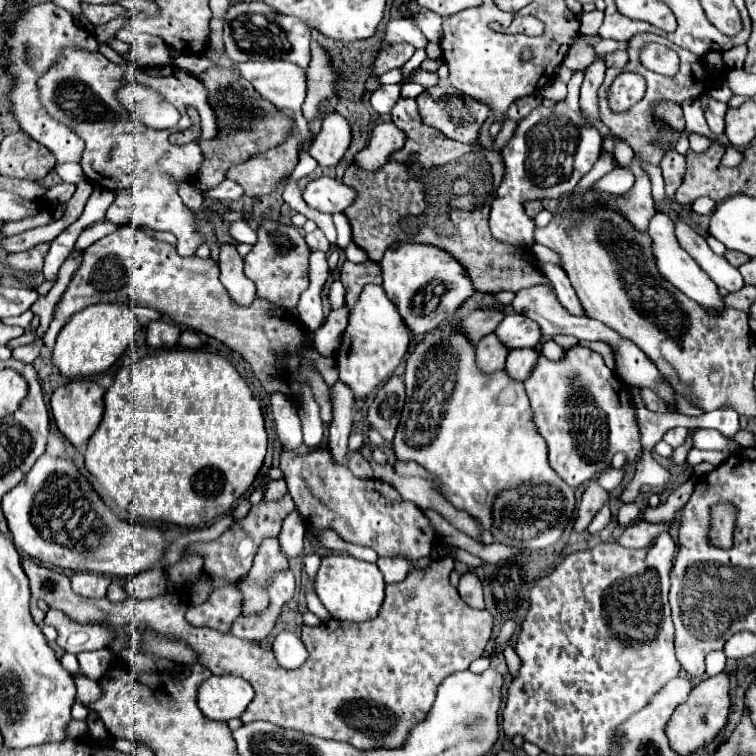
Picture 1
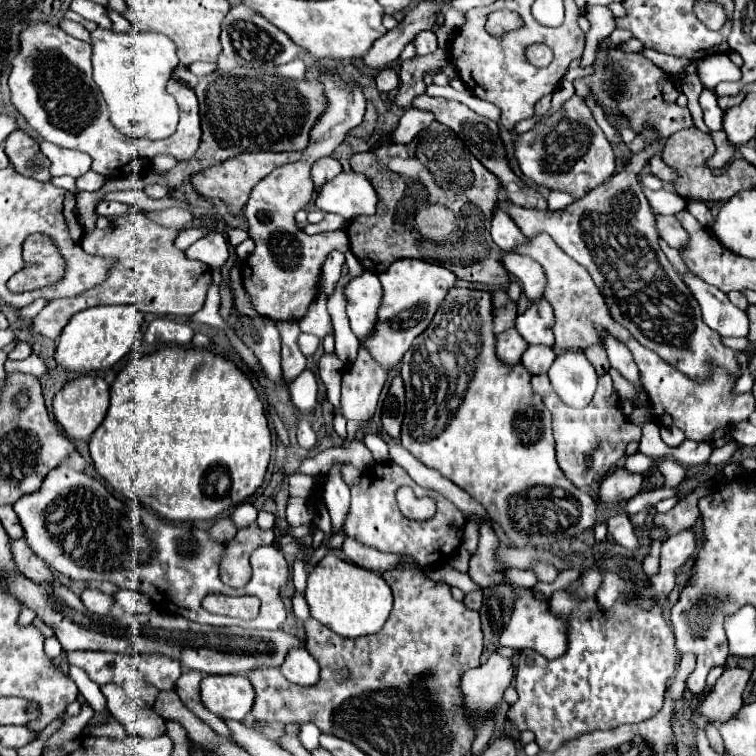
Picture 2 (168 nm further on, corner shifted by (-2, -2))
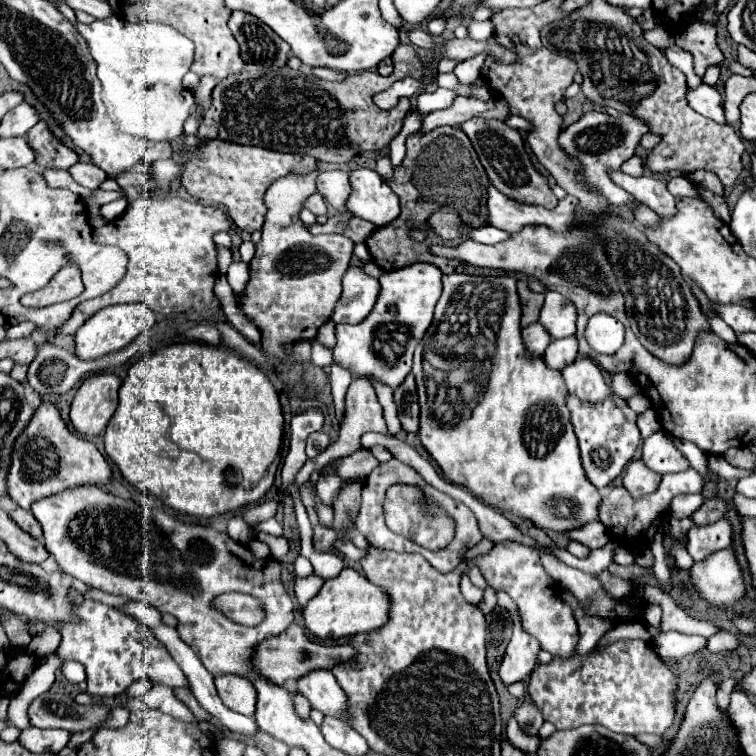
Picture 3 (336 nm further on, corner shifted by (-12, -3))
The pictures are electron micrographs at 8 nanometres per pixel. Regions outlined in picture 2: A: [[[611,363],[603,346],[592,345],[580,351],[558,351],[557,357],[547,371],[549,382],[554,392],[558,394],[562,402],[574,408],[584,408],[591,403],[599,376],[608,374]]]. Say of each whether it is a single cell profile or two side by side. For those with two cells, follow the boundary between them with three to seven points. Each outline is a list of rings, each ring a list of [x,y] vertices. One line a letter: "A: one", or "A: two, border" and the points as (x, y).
A: two, border (583, 352), (591, 364), (599, 375)

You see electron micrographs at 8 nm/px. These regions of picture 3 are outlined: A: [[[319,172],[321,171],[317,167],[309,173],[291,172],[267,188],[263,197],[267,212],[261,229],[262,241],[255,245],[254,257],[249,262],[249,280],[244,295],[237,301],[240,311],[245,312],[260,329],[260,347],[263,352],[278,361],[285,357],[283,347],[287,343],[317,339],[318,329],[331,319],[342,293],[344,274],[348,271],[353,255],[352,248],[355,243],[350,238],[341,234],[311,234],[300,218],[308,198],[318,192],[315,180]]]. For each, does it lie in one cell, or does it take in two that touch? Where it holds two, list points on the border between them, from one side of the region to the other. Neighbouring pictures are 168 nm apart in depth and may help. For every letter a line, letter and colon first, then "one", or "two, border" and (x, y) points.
A: one

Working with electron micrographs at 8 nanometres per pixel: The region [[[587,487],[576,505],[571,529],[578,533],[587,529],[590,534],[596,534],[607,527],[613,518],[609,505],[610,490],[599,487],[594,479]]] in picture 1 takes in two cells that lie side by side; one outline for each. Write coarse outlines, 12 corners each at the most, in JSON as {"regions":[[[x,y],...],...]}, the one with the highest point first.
{"regions":[[[589,482],[576,505],[571,529],[586,531],[609,502],[610,490]],[[609,502],[595,513],[590,534],[596,534],[609,525],[613,518]]]}

